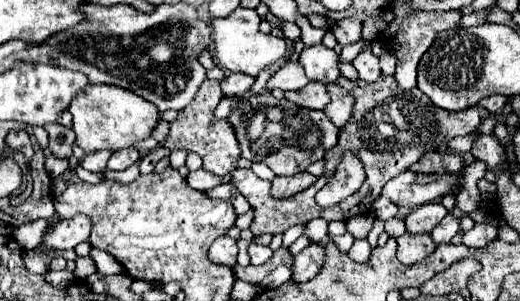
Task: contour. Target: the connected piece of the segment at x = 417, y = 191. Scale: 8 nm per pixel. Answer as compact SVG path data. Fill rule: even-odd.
M403 171L383 185L383 197L391 199L403 209L413 209L431 201L439 201L449 193L459 193L463 189L463 175L445 173L413 173Z

